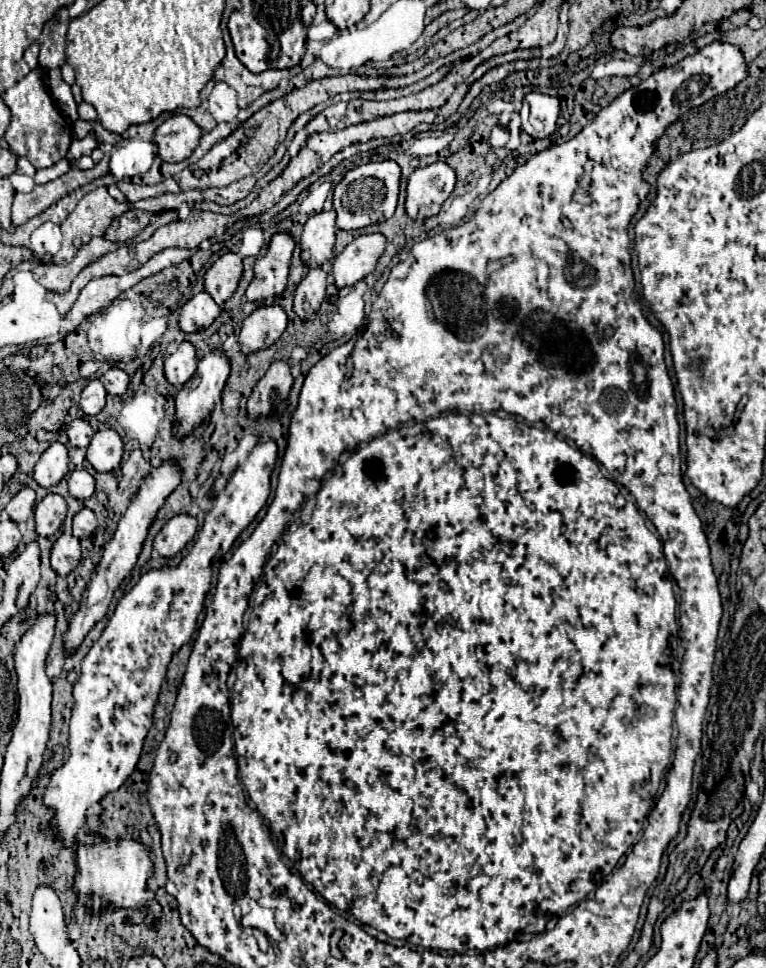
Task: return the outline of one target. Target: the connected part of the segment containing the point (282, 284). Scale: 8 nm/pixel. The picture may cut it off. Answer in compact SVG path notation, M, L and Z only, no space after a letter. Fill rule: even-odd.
M277 231L271 237L265 255L255 261L255 277L247 287L249 301L265 301L279 297L285 291L293 247L295 241L287 231Z

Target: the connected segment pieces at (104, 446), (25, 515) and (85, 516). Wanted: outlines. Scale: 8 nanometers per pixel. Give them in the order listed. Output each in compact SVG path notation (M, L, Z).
M99 429L95 431L89 447L87 447L87 461L99 471L107 473L117 469L123 457L123 441L115 429Z
M23 487L5 507L7 515L15 521L15 523L23 523L31 517L33 513L33 505L35 505L35 491L31 487Z
M83 507L75 517L73 517L73 535L77 539L85 539L85 537L91 537L91 533L95 531L97 527L97 519L95 519L95 513L87 507Z

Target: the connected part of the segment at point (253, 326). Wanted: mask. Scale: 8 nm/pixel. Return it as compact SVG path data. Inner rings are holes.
M261 305L243 323L239 343L243 353L265 349L275 343L287 327L287 313L281 305ZM267 333L267 337L265 337Z

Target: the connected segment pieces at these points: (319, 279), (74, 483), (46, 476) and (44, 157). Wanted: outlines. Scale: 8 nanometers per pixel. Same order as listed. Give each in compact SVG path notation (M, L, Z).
M311 267L295 291L293 309L301 319L311 317L319 309L319 305L325 299L325 287L327 287L327 273L321 267Z
M75 469L71 471L69 475L69 493L79 499L79 501L85 501L93 495L93 489L95 489L95 479L89 471L85 469Z
M59 441L51 443L47 451L43 451L41 459L35 465L33 477L41 487L51 487L57 485L63 475L69 471L69 457L67 457L67 447Z
M37 67L29 75L25 75L19 83L15 83L11 89L3 93L5 105L11 109L11 125L5 131L5 141L9 143L9 149L17 157L29 159L29 163L35 169L53 167L61 161L61 157L67 155L69 145L73 141L73 131L53 105L45 85L43 85L43 71Z

